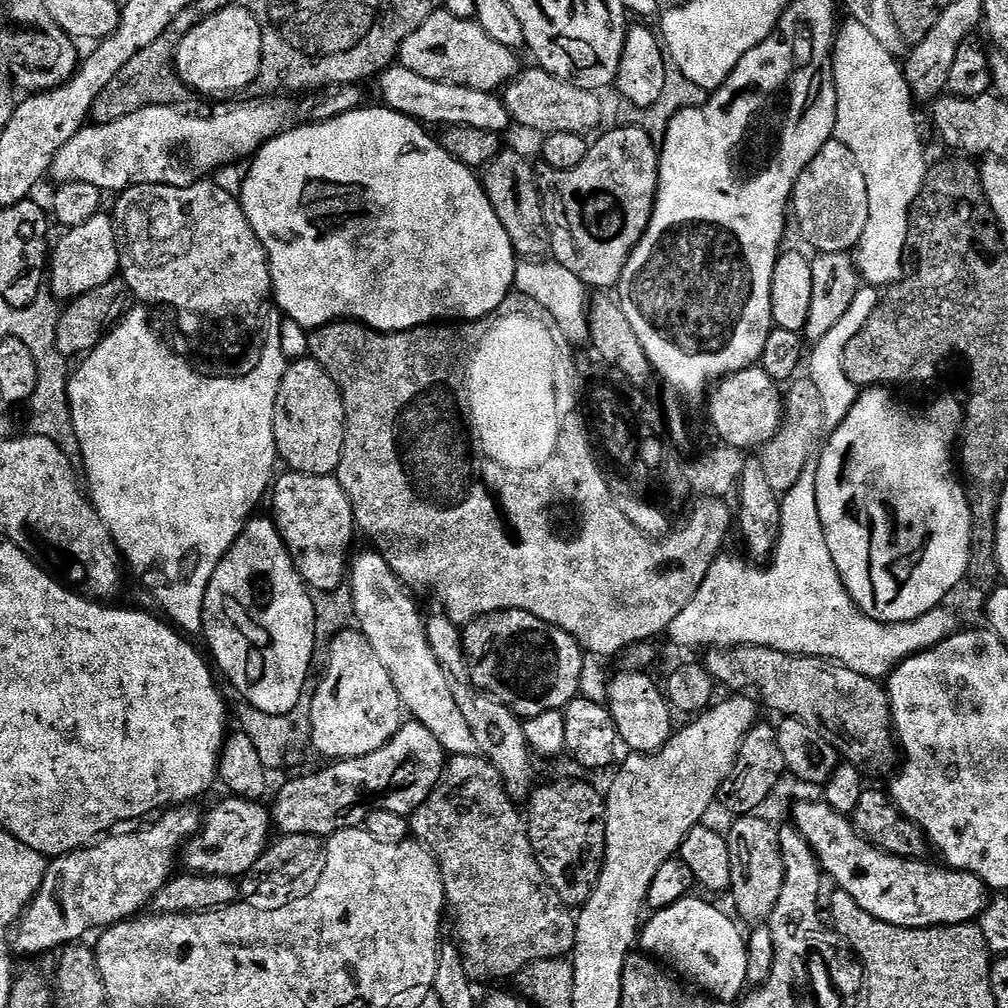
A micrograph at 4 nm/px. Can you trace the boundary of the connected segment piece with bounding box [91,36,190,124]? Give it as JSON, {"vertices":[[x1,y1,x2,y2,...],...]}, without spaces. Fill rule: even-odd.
{"vertices":[[168,36,158,38,158,42,150,42,146,50,138,50,122,70,118,70,118,78,98,94,98,98,92,107,91,119,97,124,109,124,118,122,118,118,126,118,126,114,134,114,143,108,149,108,155,104,183,105,184,99,190,96,190,90,176,72,174,59,174,44]]}

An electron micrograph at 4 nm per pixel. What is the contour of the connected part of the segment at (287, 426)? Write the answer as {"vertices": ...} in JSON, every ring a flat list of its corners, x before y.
{"vertices":[[311,358,293,359,282,378,278,398,274,402,274,442,276,455,289,469,302,474,330,476,335,473,342,458,344,445,344,403,342,394,322,370,318,361]]}

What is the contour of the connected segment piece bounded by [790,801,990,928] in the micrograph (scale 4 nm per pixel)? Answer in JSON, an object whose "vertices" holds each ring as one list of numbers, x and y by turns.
{"vertices":[[793,803,790,820,802,838,806,838,823,874,834,880,839,891,850,894,866,914,874,914,876,920,903,928,971,924,990,899,984,884,974,874,957,872,939,863,923,864,925,861,920,858,891,856,876,848,857,832,849,817,838,814,829,804]]}

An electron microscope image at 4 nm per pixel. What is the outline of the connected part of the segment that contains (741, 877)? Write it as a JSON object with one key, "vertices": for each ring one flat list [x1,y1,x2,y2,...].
{"vertices":[[754,815,737,816,731,822,726,839,730,850,730,897,736,907,735,915,741,921,767,921,778,902,784,881,780,833,775,823]]}

